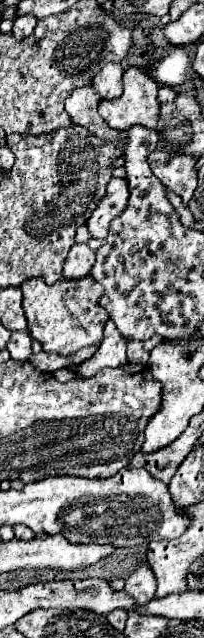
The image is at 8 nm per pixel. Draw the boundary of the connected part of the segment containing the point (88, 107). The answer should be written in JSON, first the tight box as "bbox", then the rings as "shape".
{"bbox":[65,87,121,141],"shape":[[[79,87],[73,91],[73,95],[69,95],[69,99],[65,99],[65,111],[75,123],[87,127],[99,139],[117,141],[121,133],[103,121],[103,117],[97,113],[97,101],[97,91],[93,91],[93,87]]]}

